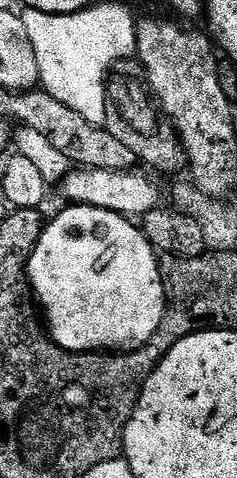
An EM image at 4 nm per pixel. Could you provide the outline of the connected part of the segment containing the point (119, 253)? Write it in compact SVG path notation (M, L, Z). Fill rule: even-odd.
M68 205L65 208L65 211L58 212L53 219L45 222L44 231L41 233L38 245L32 251L32 256L28 262L28 281L32 284L35 298L42 308L42 315L46 320L47 330L50 332L52 340L59 347L67 351L82 351L85 353L123 353L135 351L136 348L146 345L146 341L150 341L150 337L154 337L158 325L164 319L166 288L164 285L164 275L160 272L158 252L153 247L152 242L144 236L143 230L137 224L136 227L132 224L135 222L129 216L119 215L116 211L107 211L101 207Z

